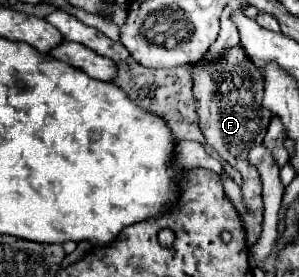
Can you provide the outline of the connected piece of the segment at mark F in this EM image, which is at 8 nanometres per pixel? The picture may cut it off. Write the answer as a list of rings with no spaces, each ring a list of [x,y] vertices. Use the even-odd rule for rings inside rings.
[[[233,47],[229,53],[225,53],[223,59],[219,59],[219,63],[207,69],[195,67],[193,79],[195,79],[193,91],[197,99],[199,127],[205,135],[207,145],[211,145],[231,167],[235,167],[243,175],[243,185],[241,185],[243,199],[249,209],[249,213],[243,215],[243,225],[245,225],[247,246],[251,247],[262,231],[263,197],[261,197],[261,177],[257,169],[247,163],[247,153],[263,141],[267,125],[271,121],[271,111],[261,105],[263,75],[245,57],[241,47]]]

